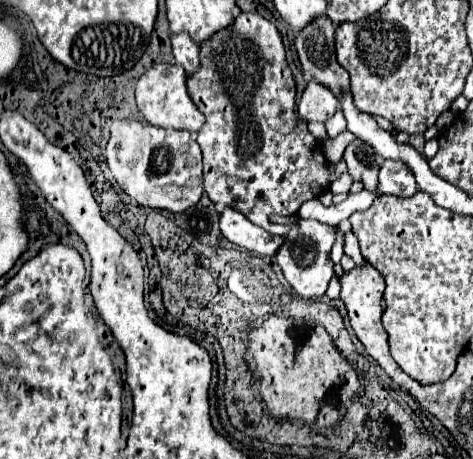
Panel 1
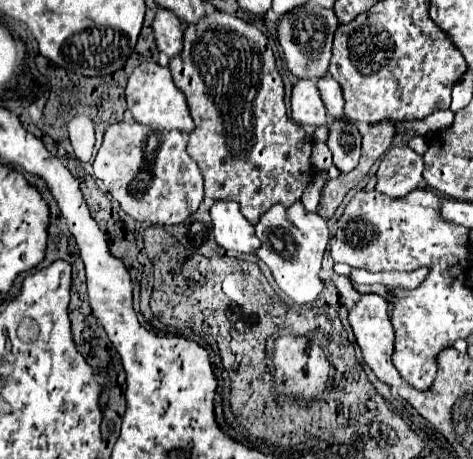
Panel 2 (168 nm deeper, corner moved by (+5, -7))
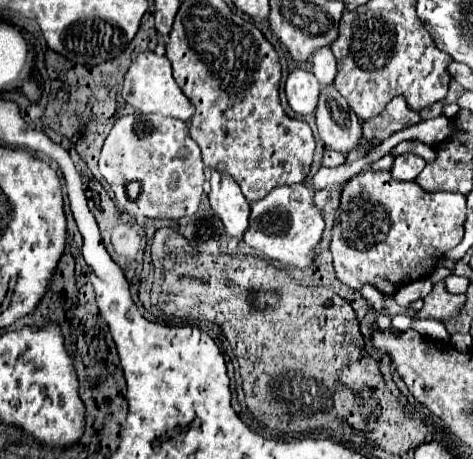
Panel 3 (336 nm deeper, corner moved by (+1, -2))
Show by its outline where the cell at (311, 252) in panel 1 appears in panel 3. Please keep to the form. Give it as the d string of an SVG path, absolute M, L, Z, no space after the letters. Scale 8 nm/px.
M291 184L273 188L263 200L251 204L251 228L243 236L245 244L255 248L259 254L277 260L285 266L307 272L313 268L315 246L323 238L325 222L313 204L313 190L305 184Z

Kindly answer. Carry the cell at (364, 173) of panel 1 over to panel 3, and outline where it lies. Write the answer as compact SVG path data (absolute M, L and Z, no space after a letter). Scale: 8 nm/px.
M323 88L315 110L319 138L325 146L347 156L359 146L361 124L345 98L335 88Z

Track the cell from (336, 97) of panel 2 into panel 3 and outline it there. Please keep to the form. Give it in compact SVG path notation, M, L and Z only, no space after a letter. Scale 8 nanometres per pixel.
M327 46L313 54L313 74L321 86L333 86L335 84L335 76L337 76L335 58Z

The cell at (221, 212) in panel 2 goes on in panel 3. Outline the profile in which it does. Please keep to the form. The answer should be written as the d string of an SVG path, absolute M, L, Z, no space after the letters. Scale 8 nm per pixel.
M211 170L209 178L209 202L213 212L225 226L225 234L231 238L243 238L249 230L249 202L245 200L239 184L229 178L227 172Z

